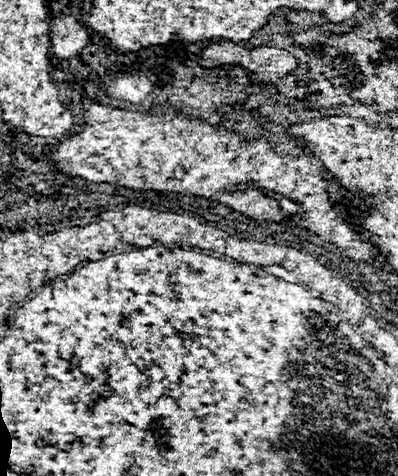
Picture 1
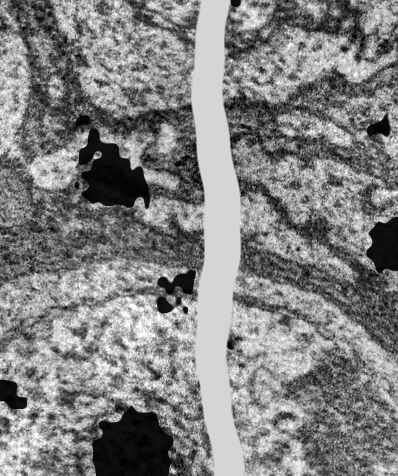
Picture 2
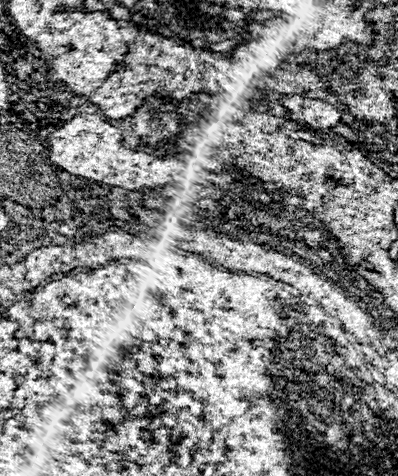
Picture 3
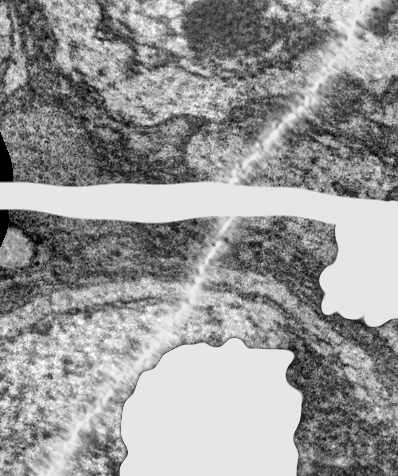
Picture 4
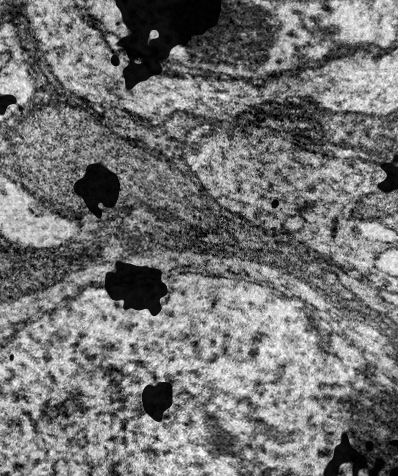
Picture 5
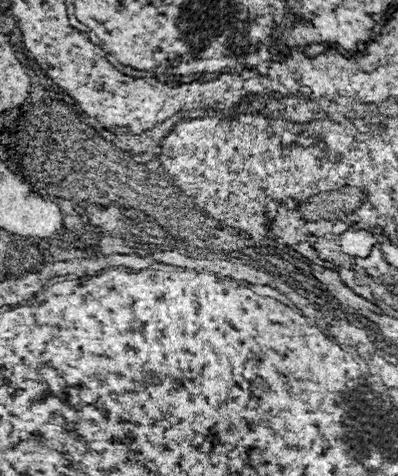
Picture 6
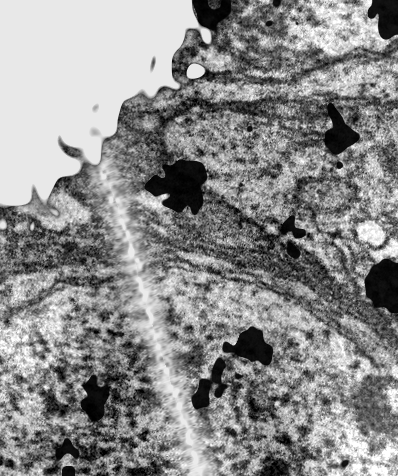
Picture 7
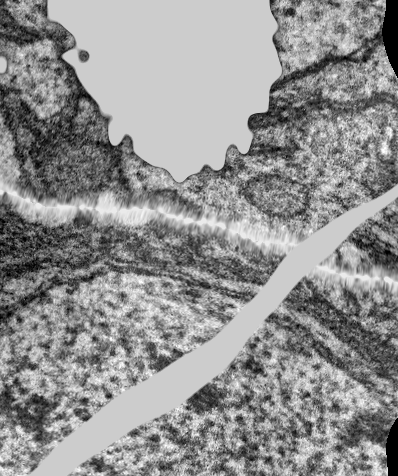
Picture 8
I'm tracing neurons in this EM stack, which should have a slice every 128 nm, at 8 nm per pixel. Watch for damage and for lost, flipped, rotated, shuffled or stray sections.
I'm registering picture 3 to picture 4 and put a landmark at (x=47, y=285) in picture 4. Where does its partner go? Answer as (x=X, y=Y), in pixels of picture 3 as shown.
(x=43, y=248)

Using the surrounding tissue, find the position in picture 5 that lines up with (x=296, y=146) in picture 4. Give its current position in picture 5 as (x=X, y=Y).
(x=288, y=158)

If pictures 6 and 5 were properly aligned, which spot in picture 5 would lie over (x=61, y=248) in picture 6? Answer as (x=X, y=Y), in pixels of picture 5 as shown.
(x=90, y=257)

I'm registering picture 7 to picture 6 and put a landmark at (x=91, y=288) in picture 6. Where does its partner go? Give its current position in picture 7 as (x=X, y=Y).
(x=103, y=288)

